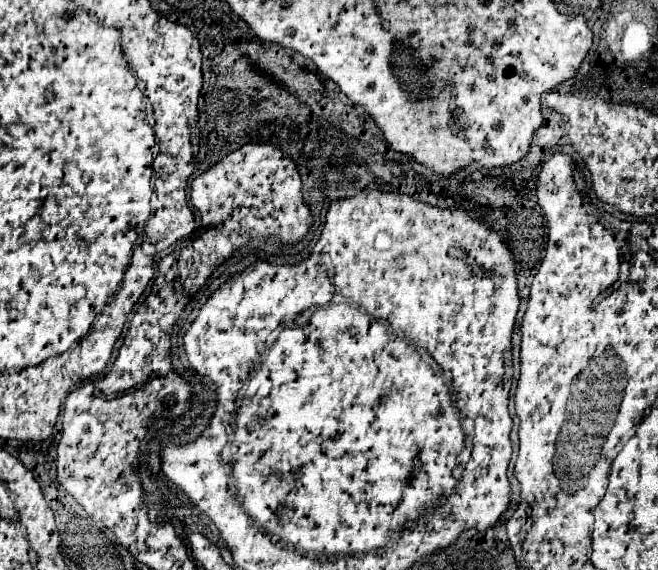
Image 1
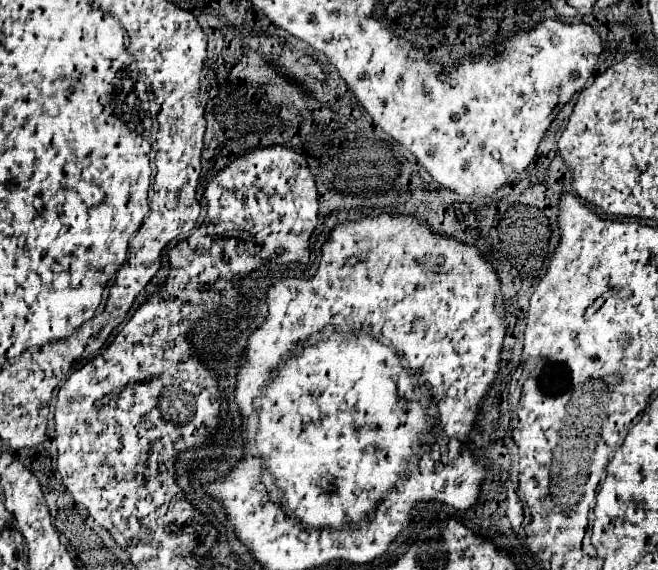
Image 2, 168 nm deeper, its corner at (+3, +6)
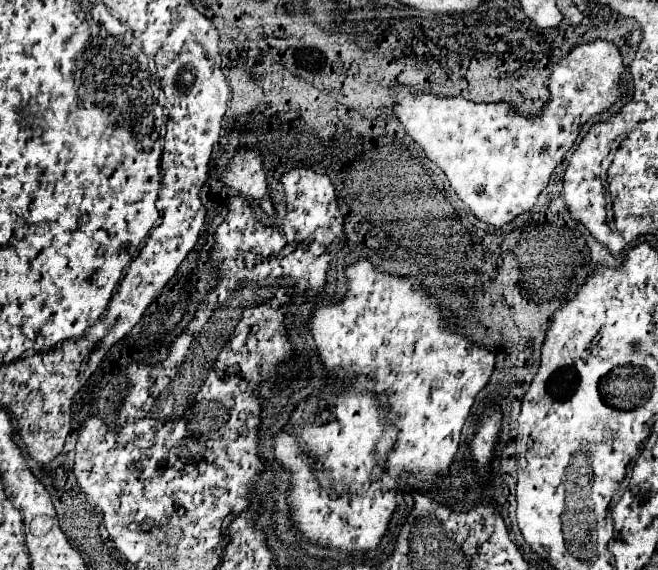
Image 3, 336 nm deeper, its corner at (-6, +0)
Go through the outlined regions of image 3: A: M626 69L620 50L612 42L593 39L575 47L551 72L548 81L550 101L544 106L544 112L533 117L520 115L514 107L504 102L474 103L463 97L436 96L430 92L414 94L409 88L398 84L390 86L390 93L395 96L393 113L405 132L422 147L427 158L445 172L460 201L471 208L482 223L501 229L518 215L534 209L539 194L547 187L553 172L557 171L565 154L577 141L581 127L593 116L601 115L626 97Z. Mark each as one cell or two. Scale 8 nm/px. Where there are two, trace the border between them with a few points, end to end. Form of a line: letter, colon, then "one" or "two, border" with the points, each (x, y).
A: one

